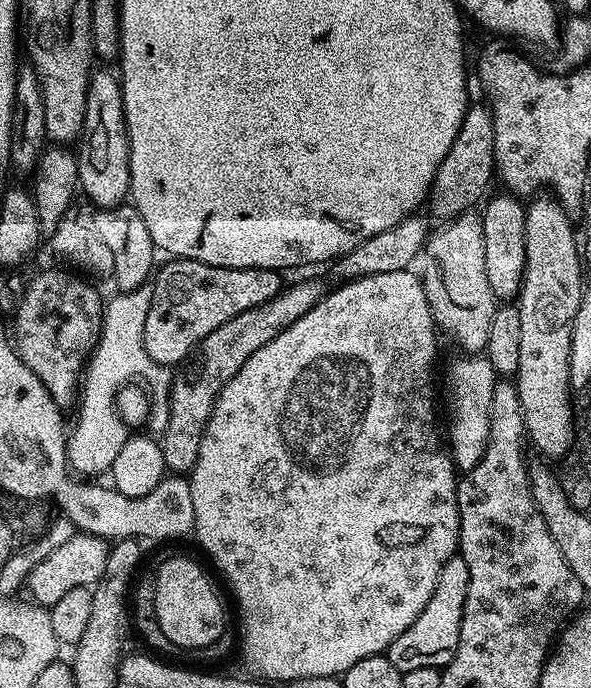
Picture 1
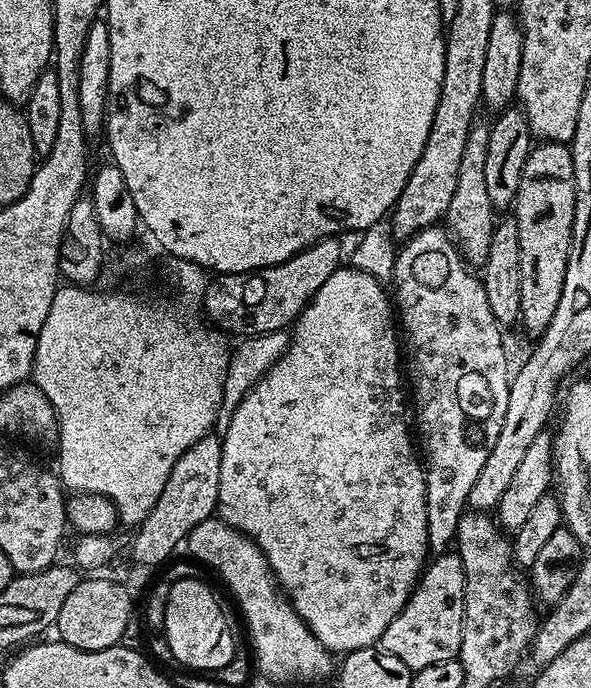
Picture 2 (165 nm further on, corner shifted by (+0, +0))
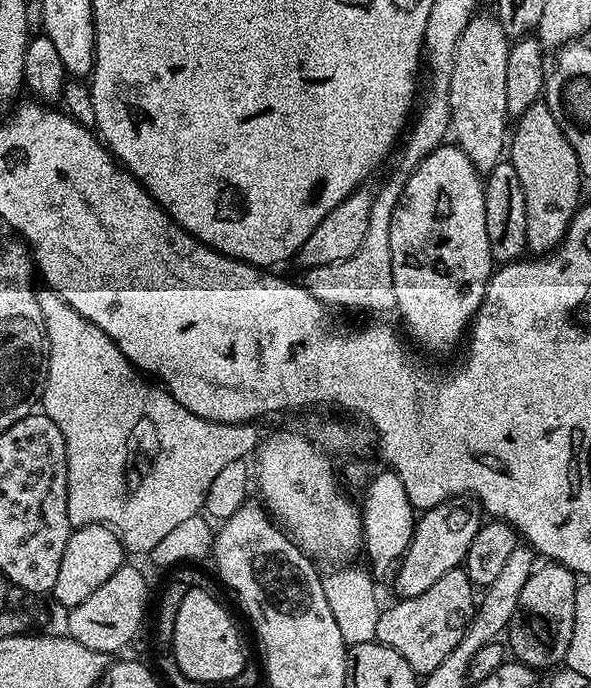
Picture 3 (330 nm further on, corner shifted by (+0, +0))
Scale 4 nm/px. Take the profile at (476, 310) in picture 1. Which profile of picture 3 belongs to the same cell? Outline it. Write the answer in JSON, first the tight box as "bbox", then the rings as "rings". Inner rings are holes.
{"bbox":[450,14,510,174],"rings":[[[477,14],[473,16],[471,22],[466,26],[466,30],[462,30],[462,38],[458,38],[458,50],[454,54],[454,70],[450,74],[450,106],[452,107],[452,130],[451,135],[454,137],[456,147],[462,149],[466,154],[466,158],[470,158],[472,165],[476,167],[477,172],[487,174],[490,170],[494,170],[494,166],[498,166],[506,156],[506,141],[510,136],[510,117],[506,110],[506,58],[508,57],[508,49],[510,47],[510,38],[502,30],[499,20],[495,15]]]}

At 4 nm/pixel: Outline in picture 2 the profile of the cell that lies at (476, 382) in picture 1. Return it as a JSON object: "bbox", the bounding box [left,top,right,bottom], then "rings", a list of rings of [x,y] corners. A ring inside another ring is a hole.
{"bbox":[392,226,511,555],"rings":[[[433,226],[424,228],[420,232],[414,233],[408,240],[403,241],[402,247],[396,254],[396,268],[392,271],[392,280],[396,284],[396,296],[394,292],[394,302],[400,319],[402,334],[408,337],[412,350],[412,362],[414,364],[414,396],[416,398],[416,416],[414,412],[414,424],[422,451],[425,465],[425,480],[427,482],[427,538],[428,548],[431,555],[440,555],[447,551],[455,541],[458,522],[464,515],[470,496],[470,491],[474,488],[478,480],[479,471],[486,464],[490,452],[497,442],[502,430],[502,424],[506,418],[506,410],[509,409],[509,386],[511,384],[511,371],[508,372],[508,358],[504,348],[502,338],[502,326],[491,313],[490,302],[486,299],[484,281],[479,275],[472,272],[467,260],[460,255],[460,250],[456,246],[455,240],[443,227]]]}

